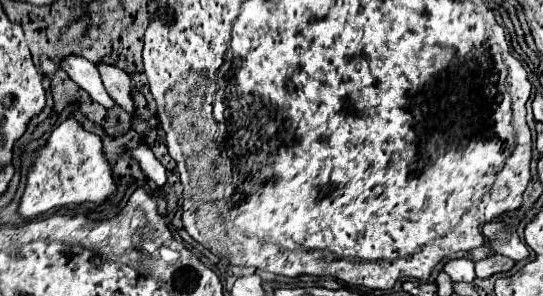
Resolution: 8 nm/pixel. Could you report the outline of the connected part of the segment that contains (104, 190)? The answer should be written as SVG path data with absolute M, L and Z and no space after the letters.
M70 117L52 131L48 145L38 153L36 165L28 177L26 193L20 203L20 216L40 217L52 209L58 209L60 205L78 205L82 201L102 203L102 199L112 195L112 191L112 169L106 165L100 137L84 131Z

